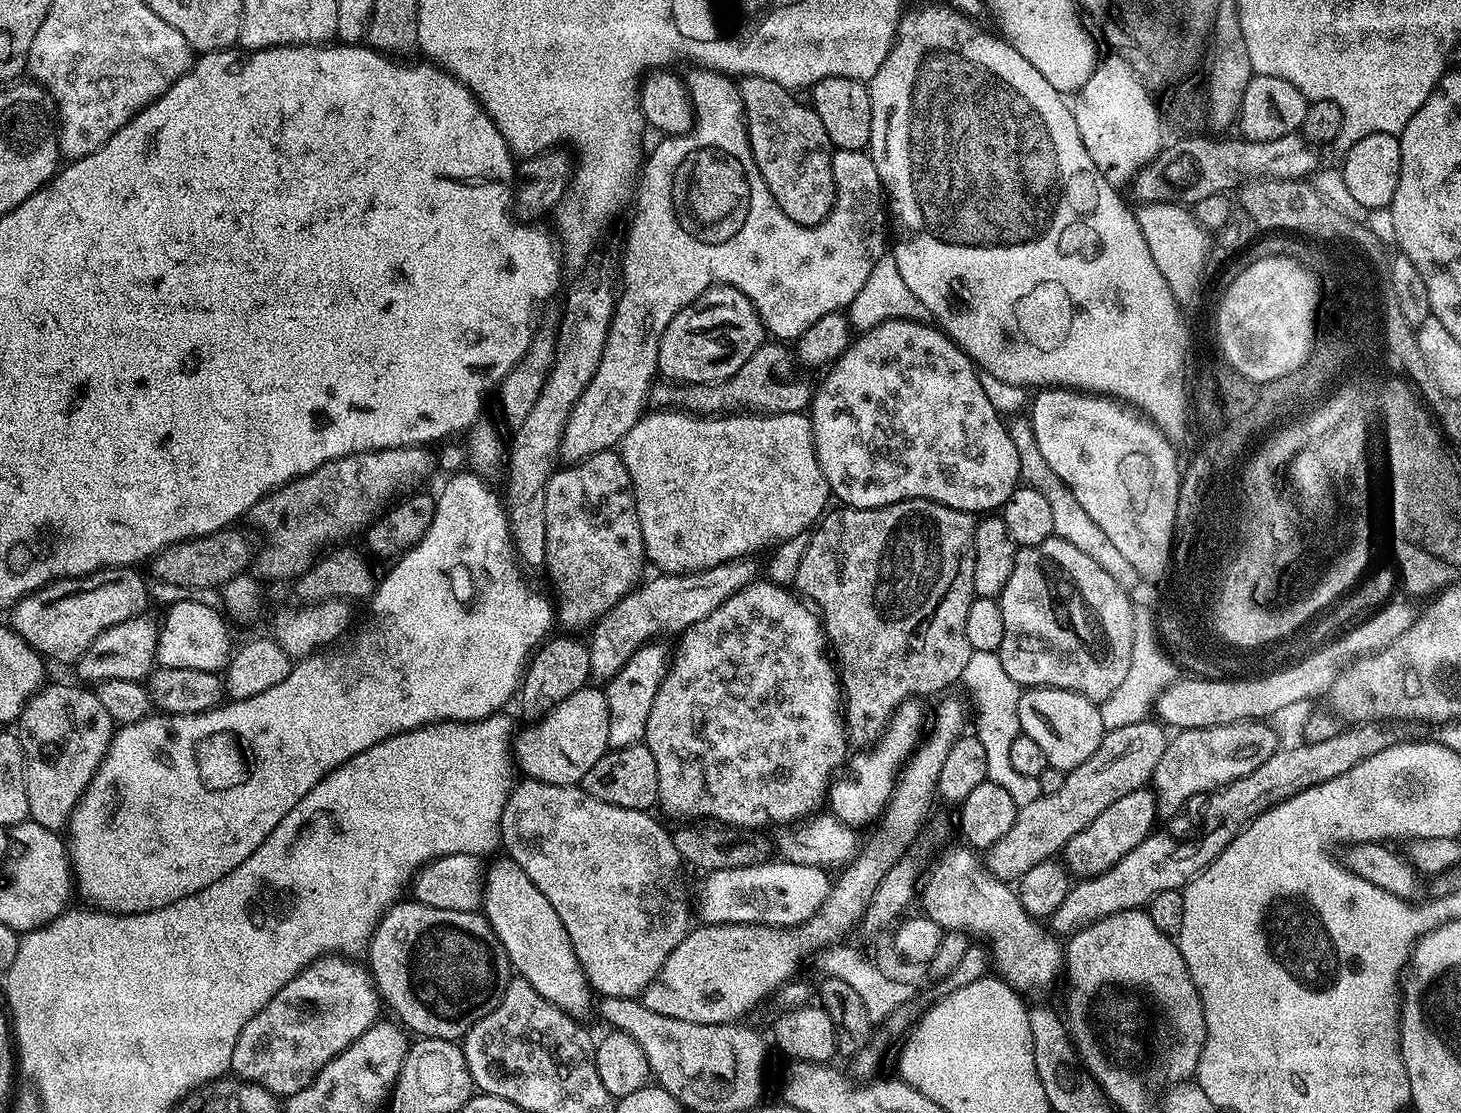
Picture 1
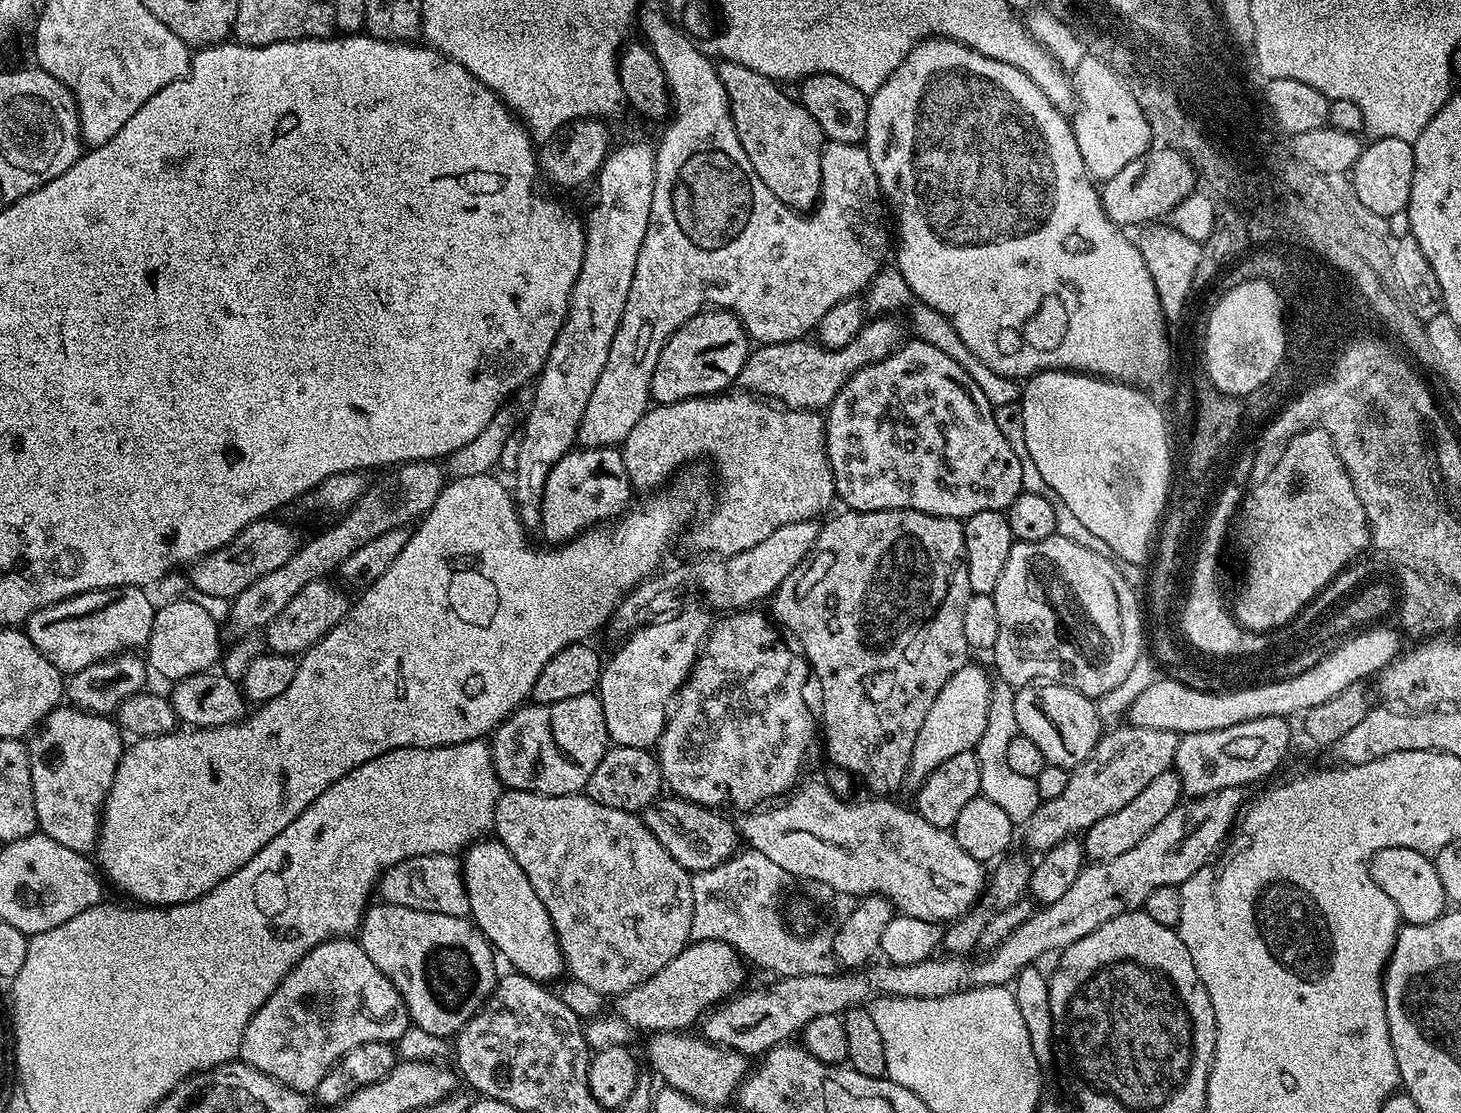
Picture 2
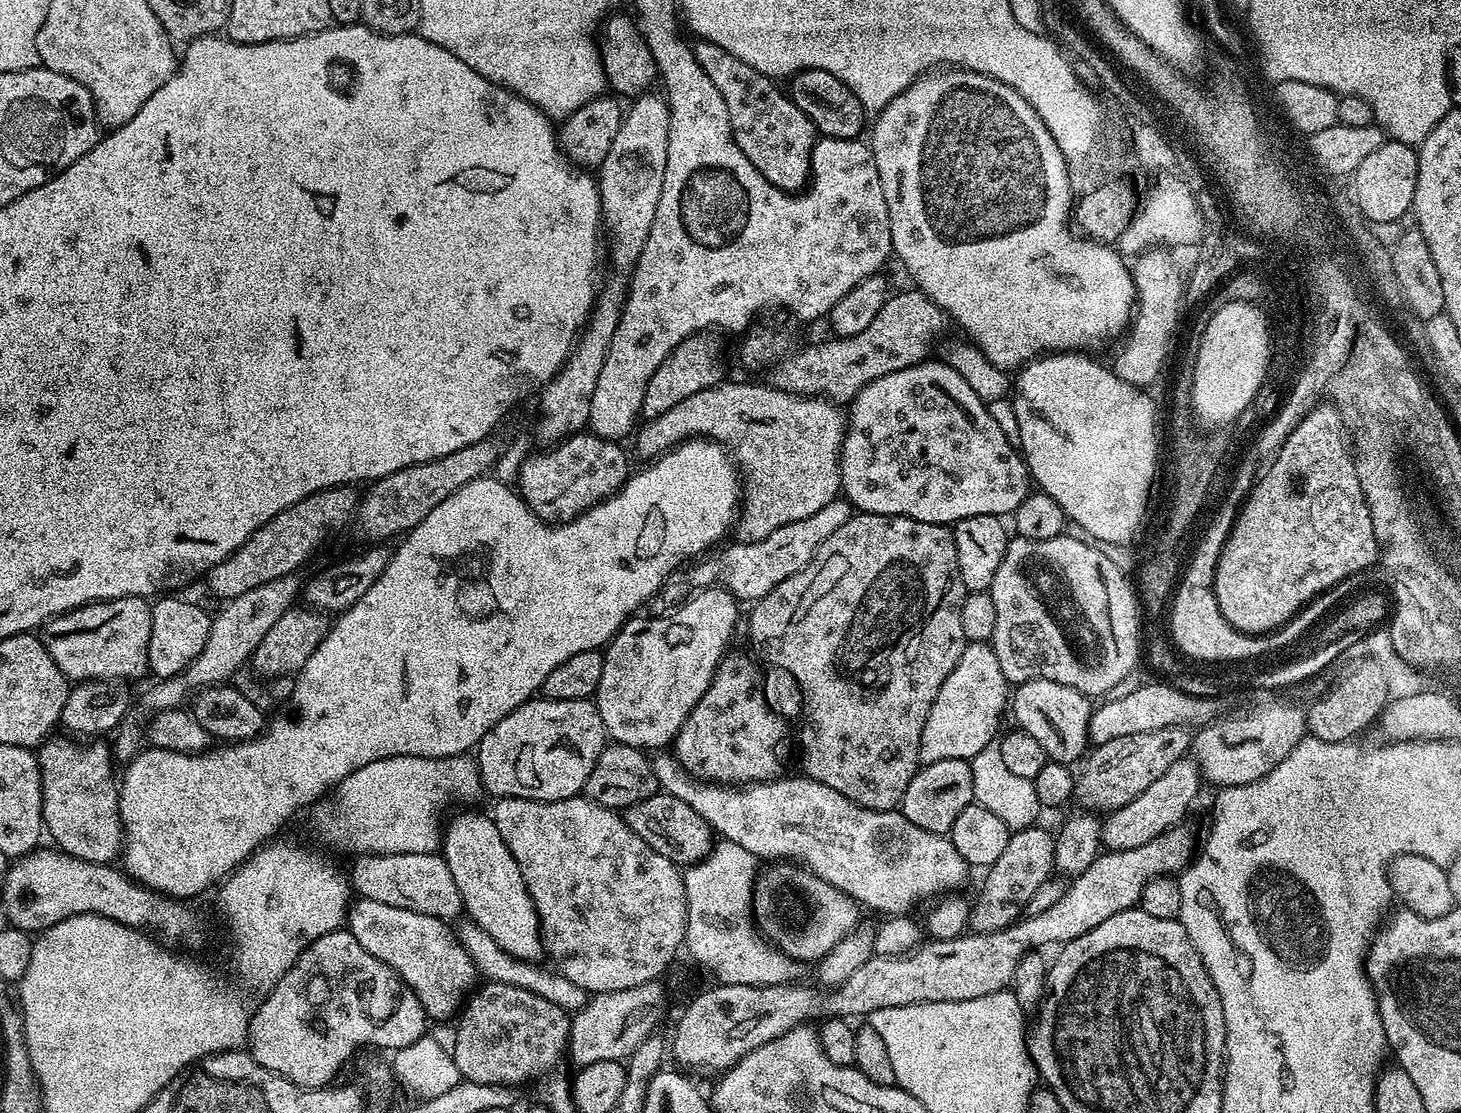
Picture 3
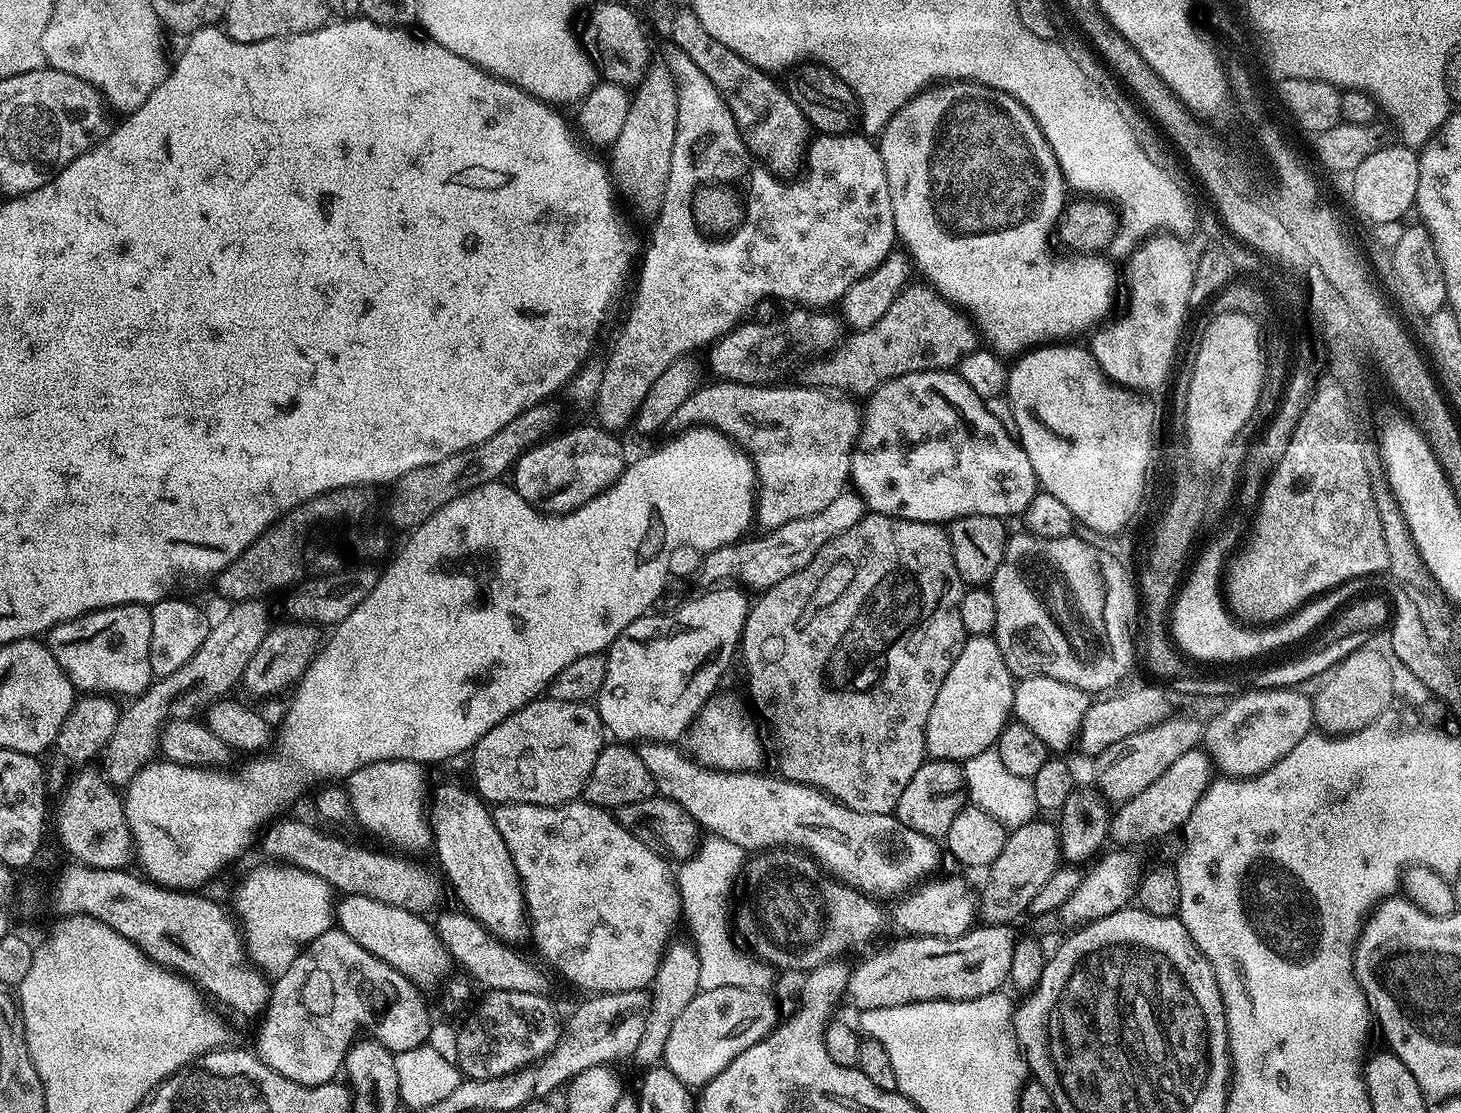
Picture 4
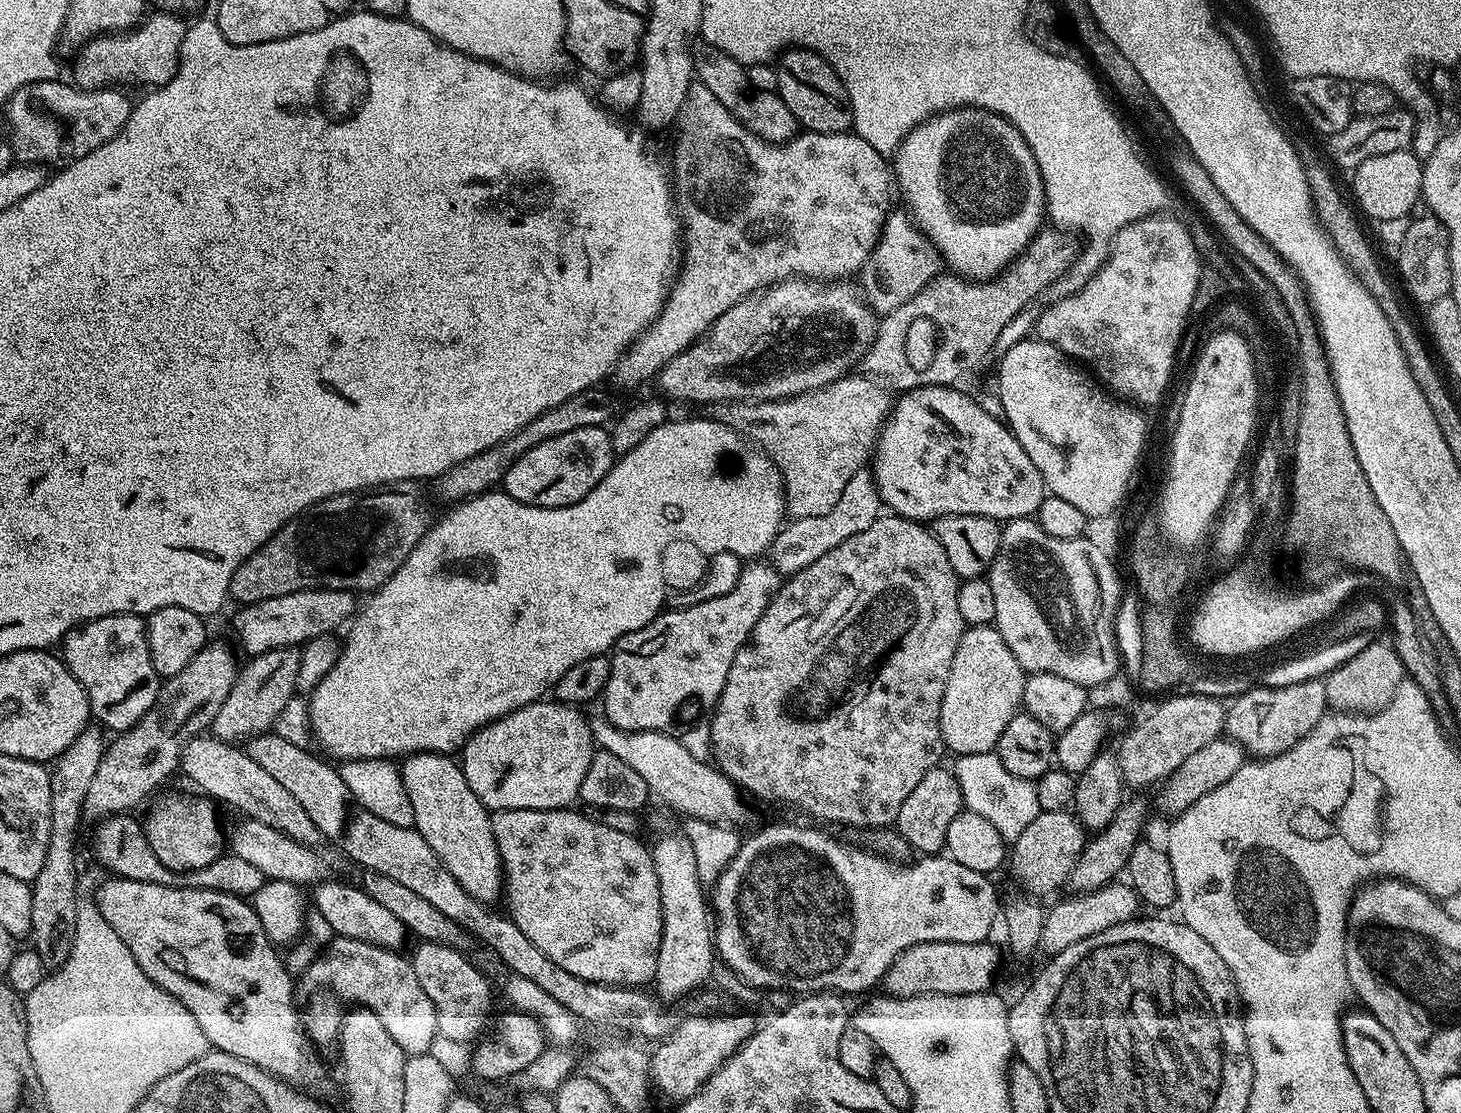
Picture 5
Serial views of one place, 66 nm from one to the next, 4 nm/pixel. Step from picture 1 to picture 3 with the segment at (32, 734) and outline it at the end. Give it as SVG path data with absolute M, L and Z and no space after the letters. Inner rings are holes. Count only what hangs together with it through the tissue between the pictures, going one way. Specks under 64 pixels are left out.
M100 738L93 739L85 748L71 748L64 740L49 739L39 745L38 759L42 778L42 814L45 831L59 851L72 857L92 861L95 864L113 863L123 849L123 824L120 816L120 793L117 785L112 785L112 764L114 752L104 745Z

